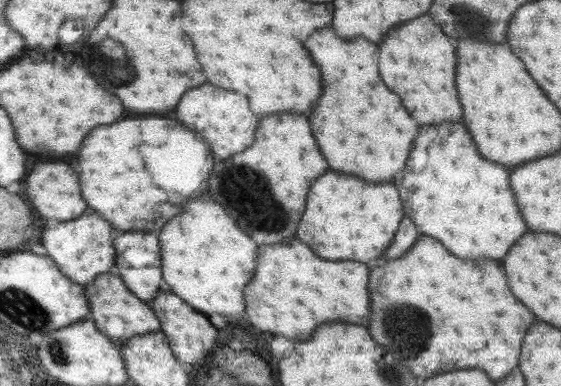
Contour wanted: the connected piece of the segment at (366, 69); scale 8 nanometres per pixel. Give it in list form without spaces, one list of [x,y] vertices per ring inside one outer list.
[[[332,25],[310,35],[306,47],[310,47],[310,55],[314,55],[314,65],[322,67],[322,83],[326,83],[326,95],[314,105],[310,123],[314,123],[314,135],[318,135],[318,143],[322,143],[322,151],[326,151],[326,159],[330,159],[330,169],[348,175],[354,173],[370,183],[390,181],[404,167],[410,145],[418,135],[418,125],[402,107],[400,97],[382,83],[378,73],[378,47],[360,37],[344,41],[334,33]]]

